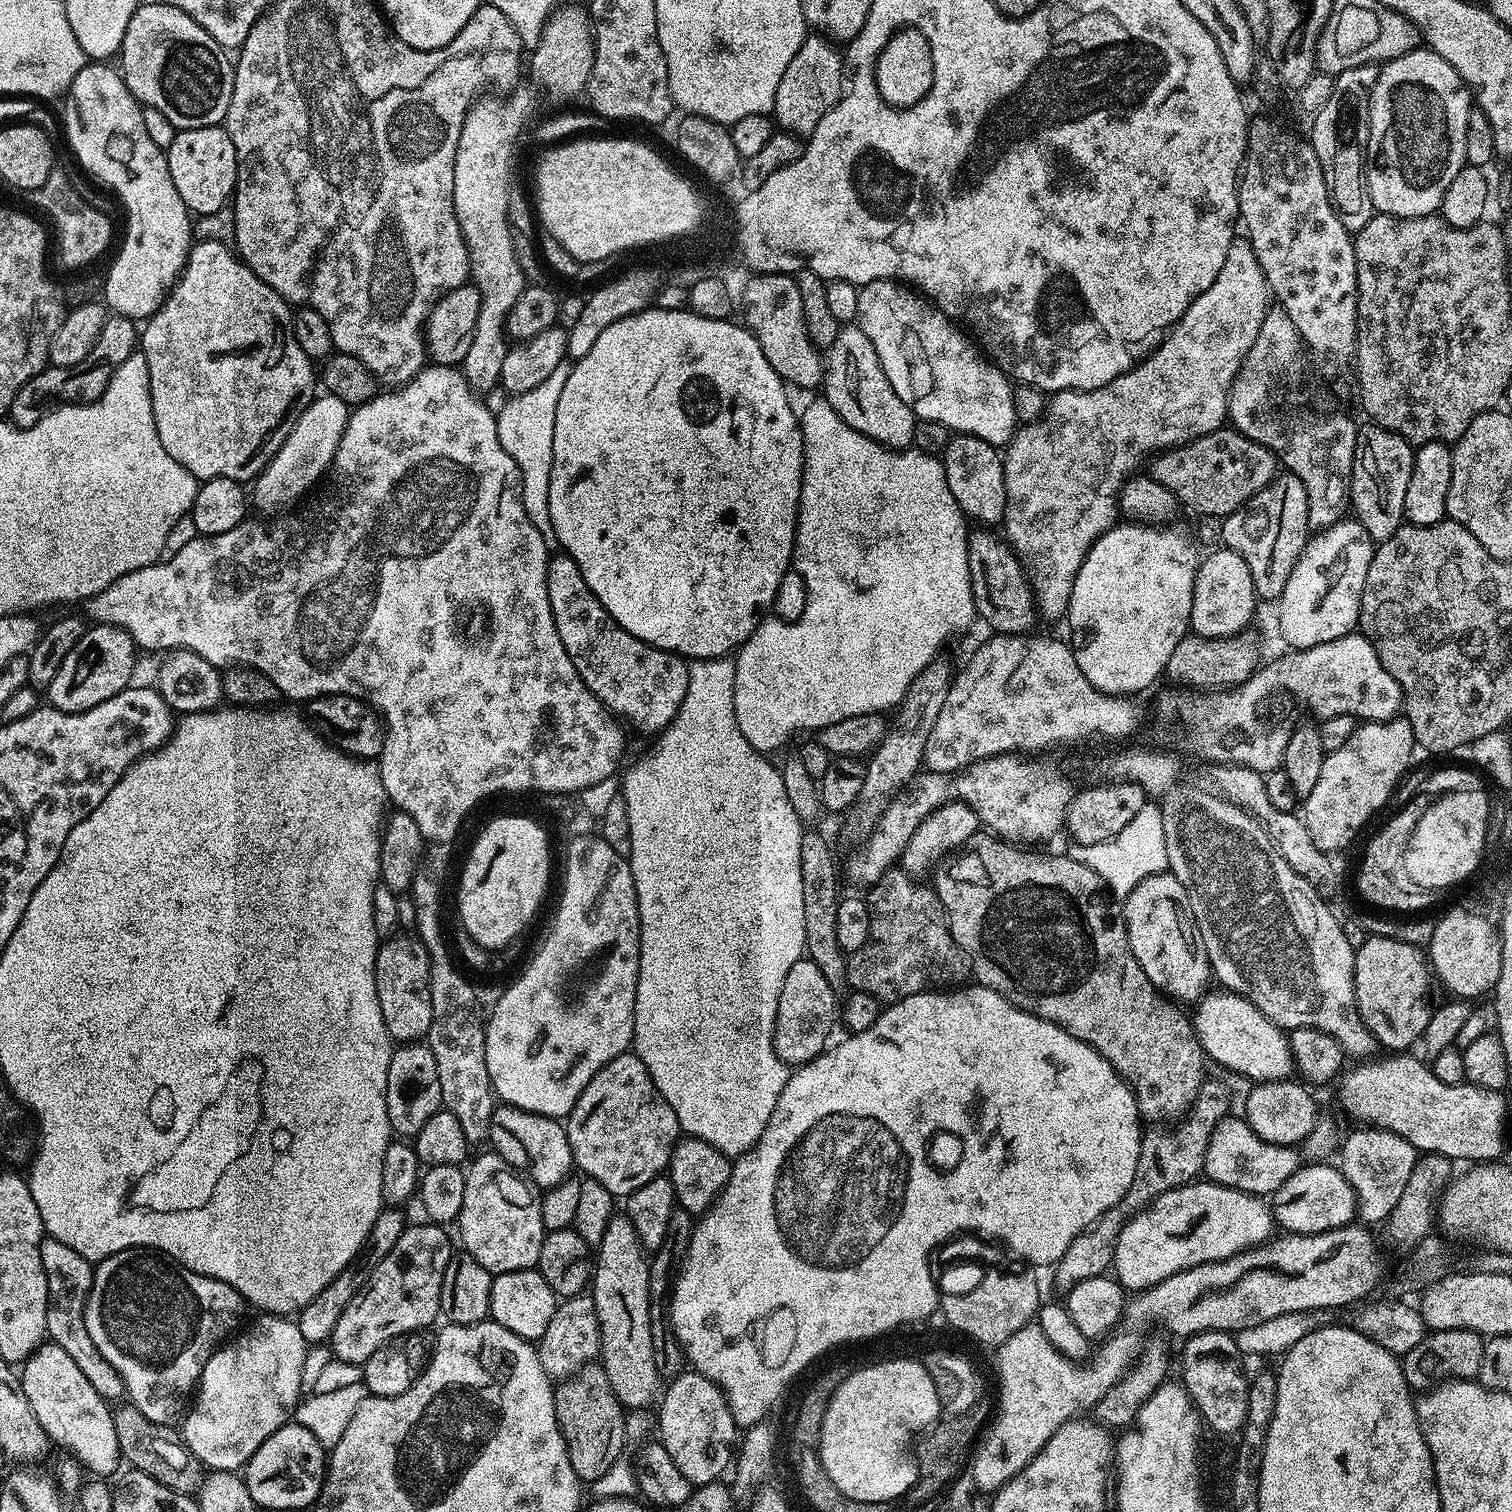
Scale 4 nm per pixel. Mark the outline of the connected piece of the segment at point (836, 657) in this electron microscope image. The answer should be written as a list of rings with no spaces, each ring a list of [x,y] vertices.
[[[823,398],[812,400],[799,413],[800,433],[804,439],[804,481],[800,491],[800,509],[796,519],[796,541],[792,551],[792,568],[802,578],[808,591],[806,610],[795,622],[761,622],[754,634],[745,644],[741,644],[735,653],[736,673],[734,674],[734,714],[738,730],[742,730],[746,742],[758,751],[772,754],[775,748],[783,749],[788,743],[788,736],[795,734],[799,728],[819,730],[842,718],[854,718],[858,714],[887,713],[895,709],[910,690],[910,682],[926,670],[929,662],[941,655],[940,647],[955,632],[968,628],[972,620],[977,619],[972,587],[970,586],[970,566],[968,565],[969,521],[963,510],[954,502],[950,486],[946,482],[946,470],[943,463],[933,453],[921,452],[915,446],[903,450],[885,448],[877,440],[871,440],[854,430]]]

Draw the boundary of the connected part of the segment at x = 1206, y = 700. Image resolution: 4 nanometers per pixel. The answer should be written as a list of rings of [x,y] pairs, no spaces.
[[[1346,634],[1342,638],[1321,640],[1318,646],[1285,653],[1285,656],[1269,664],[1267,661],[1257,668],[1244,684],[1223,690],[1189,690],[1184,686],[1166,689],[1156,700],[1156,732],[1164,743],[1161,745],[1181,748],[1212,764],[1249,768],[1263,774],[1283,765],[1286,742],[1290,742],[1292,731],[1301,723],[1300,715],[1307,708],[1316,715],[1317,721],[1334,718],[1338,714],[1355,716],[1364,722],[1390,720],[1401,711],[1402,697],[1398,682],[1394,682],[1386,666],[1382,666],[1374,646],[1363,634]]]

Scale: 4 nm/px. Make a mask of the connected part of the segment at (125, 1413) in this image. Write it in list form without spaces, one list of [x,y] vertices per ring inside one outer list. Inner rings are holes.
[[[124,1402],[121,1408],[112,1408],[114,1418],[114,1434],[118,1434],[118,1446],[121,1457],[128,1460],[133,1469],[142,1474],[150,1474],[158,1482],[170,1486],[170,1490],[192,1494],[199,1489],[202,1479],[201,1473],[188,1472],[190,1453],[179,1435],[172,1433],[173,1429],[167,1424],[150,1422],[142,1410],[138,1410],[130,1402]]]

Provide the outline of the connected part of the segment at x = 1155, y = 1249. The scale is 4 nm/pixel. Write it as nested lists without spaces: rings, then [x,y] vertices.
[[[1200,1183],[1184,1184],[1181,1188],[1171,1188],[1162,1195],[1155,1196],[1144,1208],[1133,1211],[1120,1227],[1120,1232],[1116,1235],[1112,1268],[1121,1288],[1125,1290],[1133,1288],[1137,1294],[1143,1293],[1153,1288],[1155,1284],[1161,1284],[1166,1278],[1185,1272],[1187,1268],[1215,1260],[1225,1260],[1234,1254],[1245,1252],[1247,1248],[1265,1243],[1273,1235],[1272,1209],[1263,1199],[1254,1199],[1249,1192],[1241,1193],[1221,1184]]]

